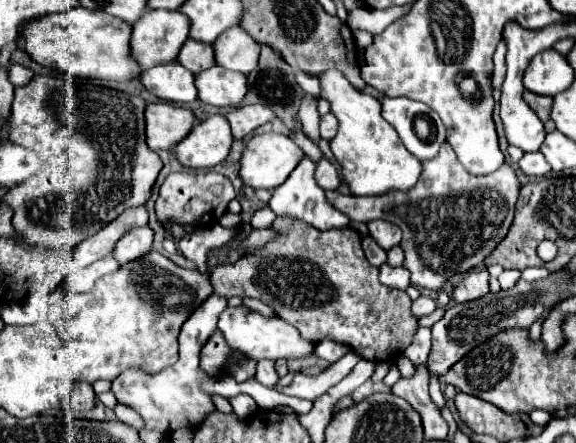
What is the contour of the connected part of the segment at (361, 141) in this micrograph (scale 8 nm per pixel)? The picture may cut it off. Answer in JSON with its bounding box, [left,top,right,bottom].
[320,69,422,195]

